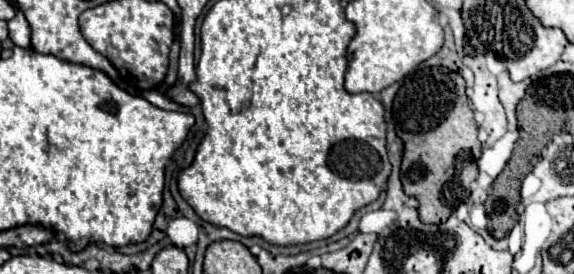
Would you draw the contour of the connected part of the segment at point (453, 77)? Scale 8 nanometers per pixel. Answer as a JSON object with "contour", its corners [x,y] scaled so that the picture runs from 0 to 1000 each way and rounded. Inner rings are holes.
{"contour":[[[772,241],[723,248],[716,270],[709,270],[688,350],[685,431],[695,504],[702,504],[706,518],[706,562],[699,599],[699,664],[706,708],[730,730],[730,796],[737,810],[772,818],[796,766],[796,752],[814,730],[821,701],[821,664],[831,650],[831,584],[838,569],[838,518],[831,504],[834,467],[824,401],[817,394],[807,277]]]}

